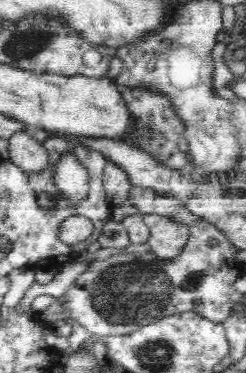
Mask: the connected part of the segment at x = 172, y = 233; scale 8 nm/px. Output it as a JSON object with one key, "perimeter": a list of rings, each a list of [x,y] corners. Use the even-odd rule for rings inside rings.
{"perimeter":[[[144,213],[144,222],[149,228],[148,244],[157,259],[169,262],[176,259],[180,251],[187,246],[188,225],[171,226],[162,220],[159,214]]]}

